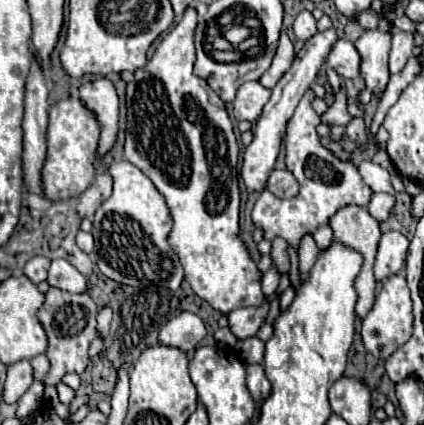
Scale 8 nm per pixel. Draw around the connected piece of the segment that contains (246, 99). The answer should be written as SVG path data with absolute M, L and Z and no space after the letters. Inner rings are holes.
M244 82L234 98L236 120L248 120L248 122L258 120L268 98L270 98L270 90L264 88L260 82Z

